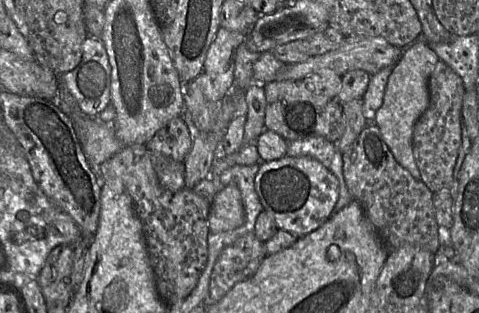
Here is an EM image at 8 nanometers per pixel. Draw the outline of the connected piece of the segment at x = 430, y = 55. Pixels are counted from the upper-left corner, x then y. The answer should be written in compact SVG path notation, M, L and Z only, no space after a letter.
M413 41L400 48L407 49L388 78L383 104L376 112L375 122L395 160L415 179L421 180L413 154L413 132L416 122L430 104L429 80L439 58L426 41Z

